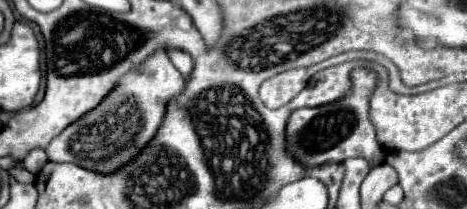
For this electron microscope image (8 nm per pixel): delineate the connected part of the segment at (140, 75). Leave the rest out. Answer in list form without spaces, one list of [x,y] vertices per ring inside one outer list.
[[[164,51],[154,53],[146,65],[130,71],[118,87],[90,113],[66,127],[48,145],[46,155],[50,161],[76,163],[84,169],[110,175],[128,165],[158,133],[166,105],[184,91],[184,79]]]

